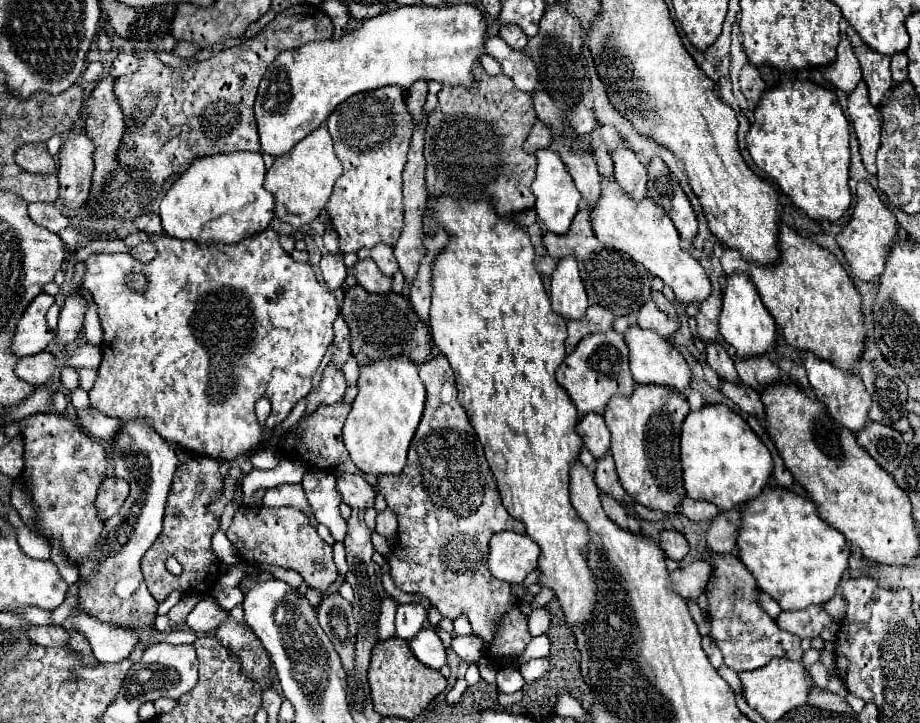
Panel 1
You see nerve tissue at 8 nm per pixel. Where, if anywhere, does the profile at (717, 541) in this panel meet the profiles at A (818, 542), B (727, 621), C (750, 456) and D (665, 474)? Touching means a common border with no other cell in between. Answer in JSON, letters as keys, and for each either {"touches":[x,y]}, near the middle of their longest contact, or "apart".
{"A":{"touches":[738,529]},"B":{"touches":[719,553]},"C":{"touches":[730,509]},"D":"apart"}

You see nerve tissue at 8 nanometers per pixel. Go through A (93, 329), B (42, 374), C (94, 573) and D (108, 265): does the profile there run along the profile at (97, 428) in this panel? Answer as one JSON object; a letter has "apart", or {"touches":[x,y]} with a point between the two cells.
{"A":"apart","B":"apart","C":{"touches":[117,432]},"D":{"touches":[107,414]}}

